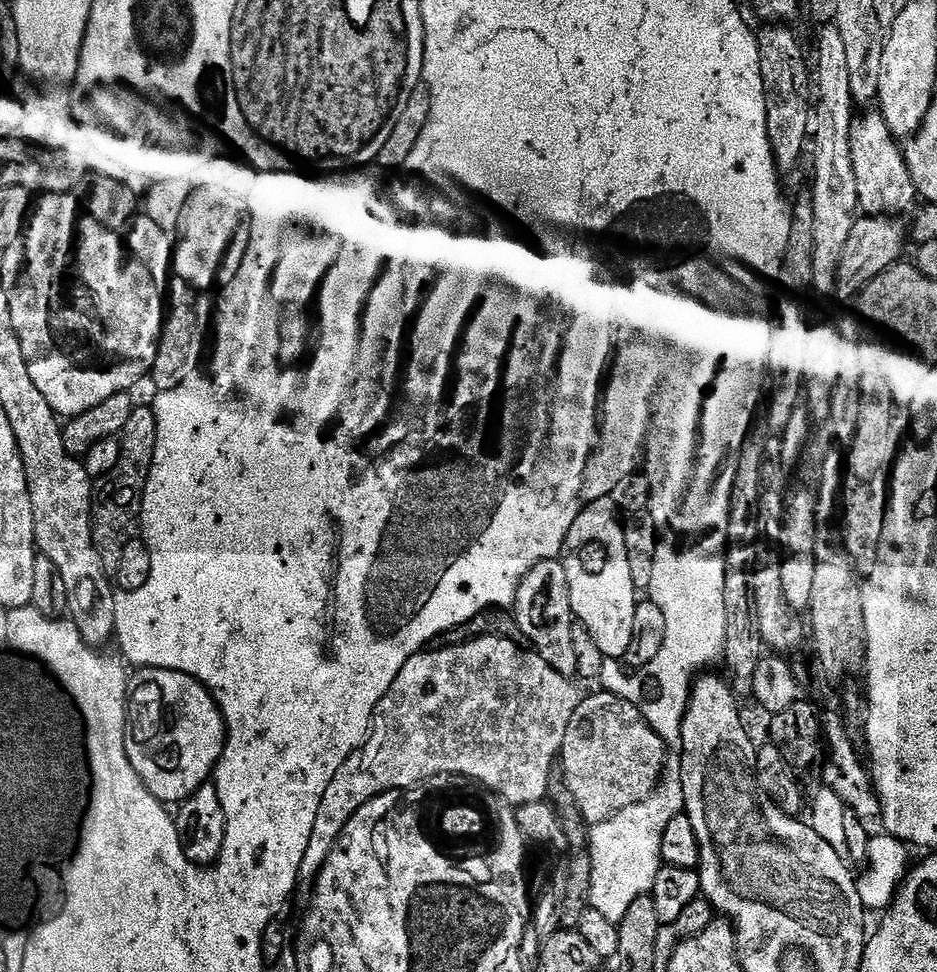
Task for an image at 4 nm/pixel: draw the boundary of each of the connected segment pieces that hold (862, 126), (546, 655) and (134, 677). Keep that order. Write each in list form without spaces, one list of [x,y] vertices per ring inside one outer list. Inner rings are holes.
[[[873,110],[869,116],[862,115],[852,126],[852,157],[854,174],[858,182],[860,208],[868,214],[901,214],[918,200],[916,183],[904,160],[904,152],[892,135],[890,126],[884,120],[883,112]]]
[[[559,559],[543,560],[535,564],[520,579],[516,591],[516,624],[520,632],[529,640],[531,651],[545,660],[558,674],[569,678],[576,676],[578,658],[574,658],[574,617],[570,606],[570,582],[566,582],[566,570]]]
[[[142,668],[131,673],[128,681],[126,754],[130,758],[130,766],[134,766],[134,770],[138,770],[138,778],[142,778],[142,782],[148,787],[150,794],[154,794],[154,798],[158,798],[161,804],[165,806],[179,805],[181,802],[192,797],[203,784],[207,784],[213,779],[216,764],[224,756],[224,740],[226,737],[228,737],[228,728],[224,725],[224,719],[220,713],[219,706],[216,705],[216,699],[212,697],[211,692],[209,692],[200,681],[192,676],[187,676],[181,672],[175,672],[174,670],[166,670],[165,668]]]

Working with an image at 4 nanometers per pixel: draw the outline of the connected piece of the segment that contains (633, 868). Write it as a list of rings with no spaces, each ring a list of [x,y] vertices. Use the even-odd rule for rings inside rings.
[[[679,759],[667,761],[656,791],[634,806],[600,824],[591,825],[586,851],[592,856],[593,876],[588,899],[590,908],[619,925],[626,910],[643,896],[649,895],[662,867],[663,835],[671,820],[684,811],[684,791]]]

